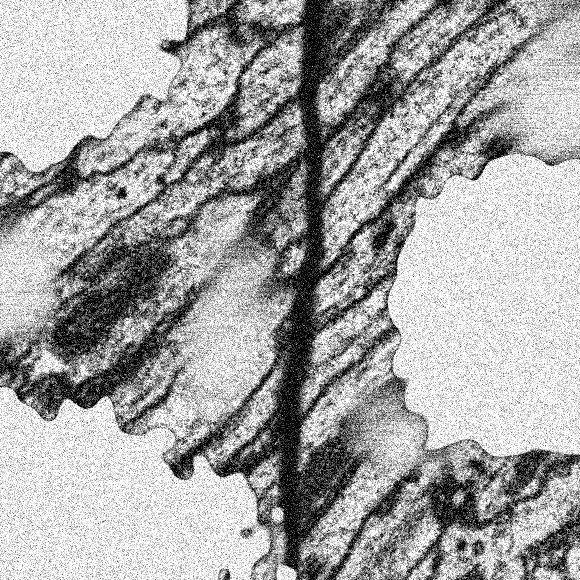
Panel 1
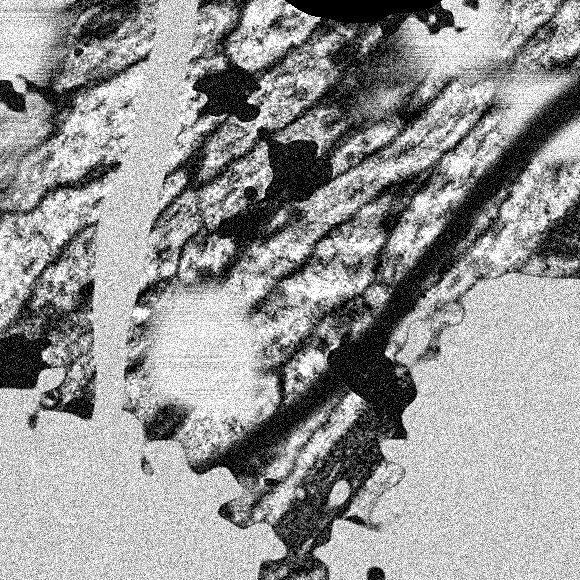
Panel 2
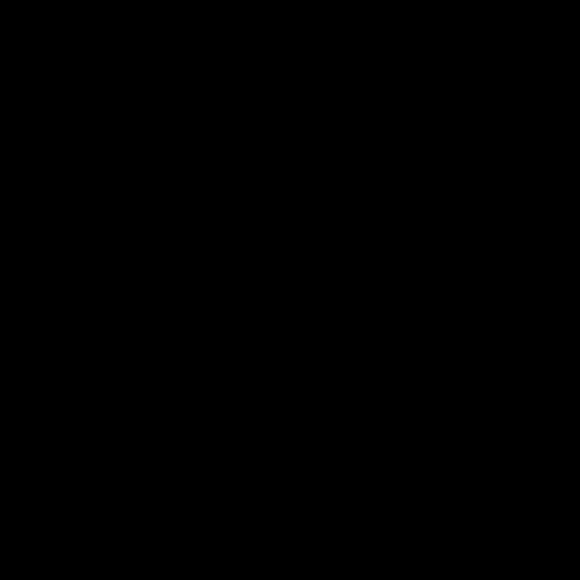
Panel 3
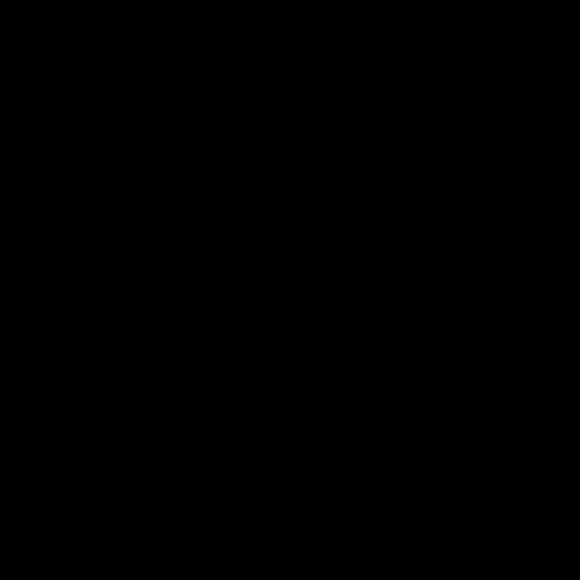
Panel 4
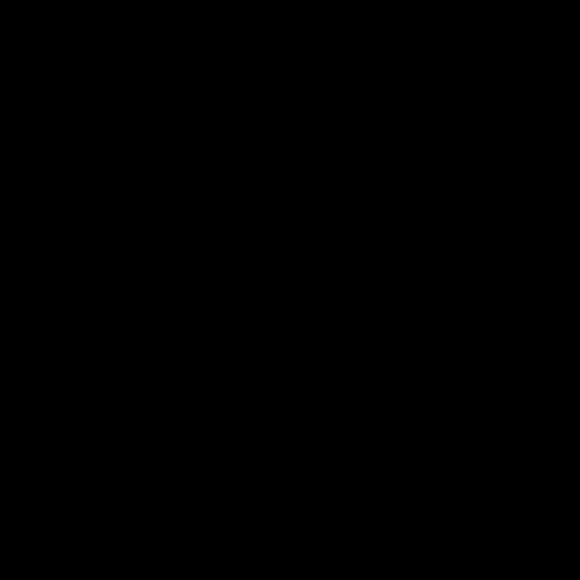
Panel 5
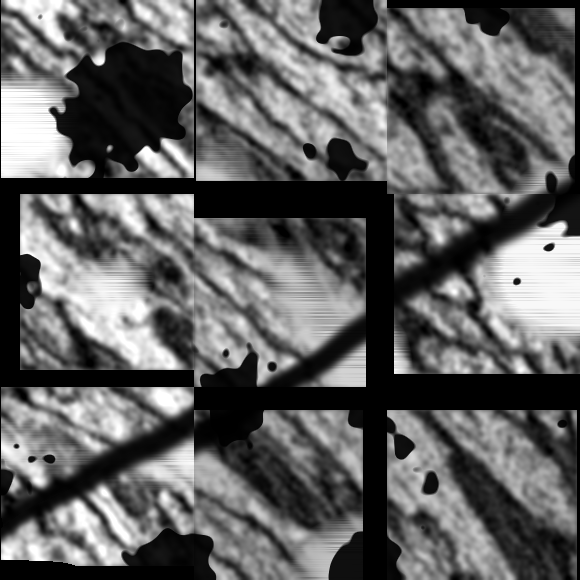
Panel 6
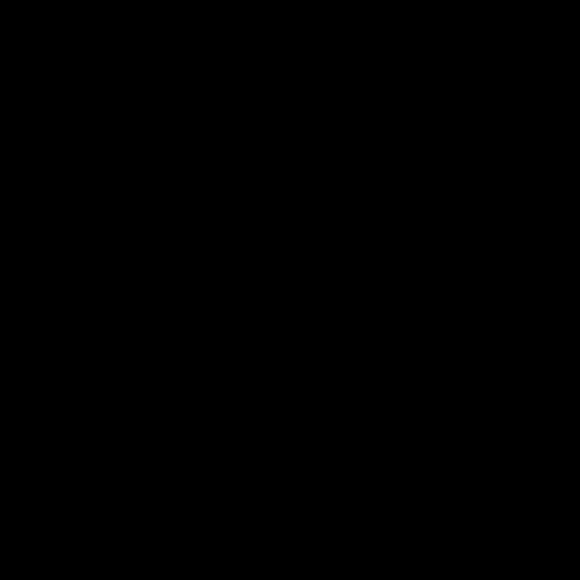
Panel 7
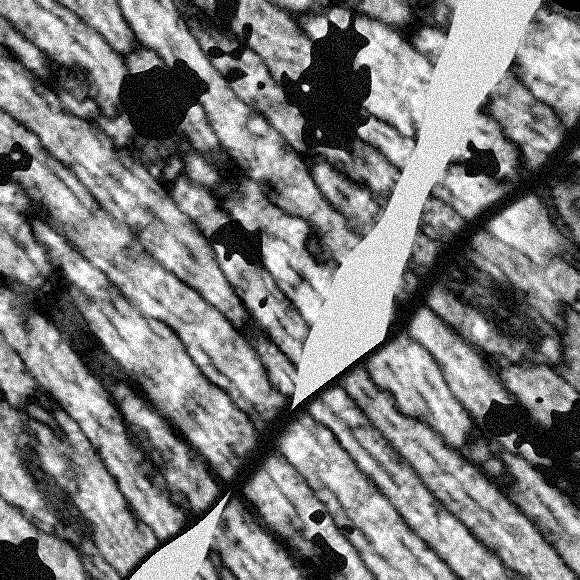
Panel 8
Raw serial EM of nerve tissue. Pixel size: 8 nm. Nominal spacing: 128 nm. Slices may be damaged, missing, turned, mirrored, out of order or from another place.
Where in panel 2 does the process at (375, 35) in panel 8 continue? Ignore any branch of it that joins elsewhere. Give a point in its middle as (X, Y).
(116, 122)

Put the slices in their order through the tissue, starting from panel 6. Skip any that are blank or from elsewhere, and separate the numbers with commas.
6, 8, 1, 2

